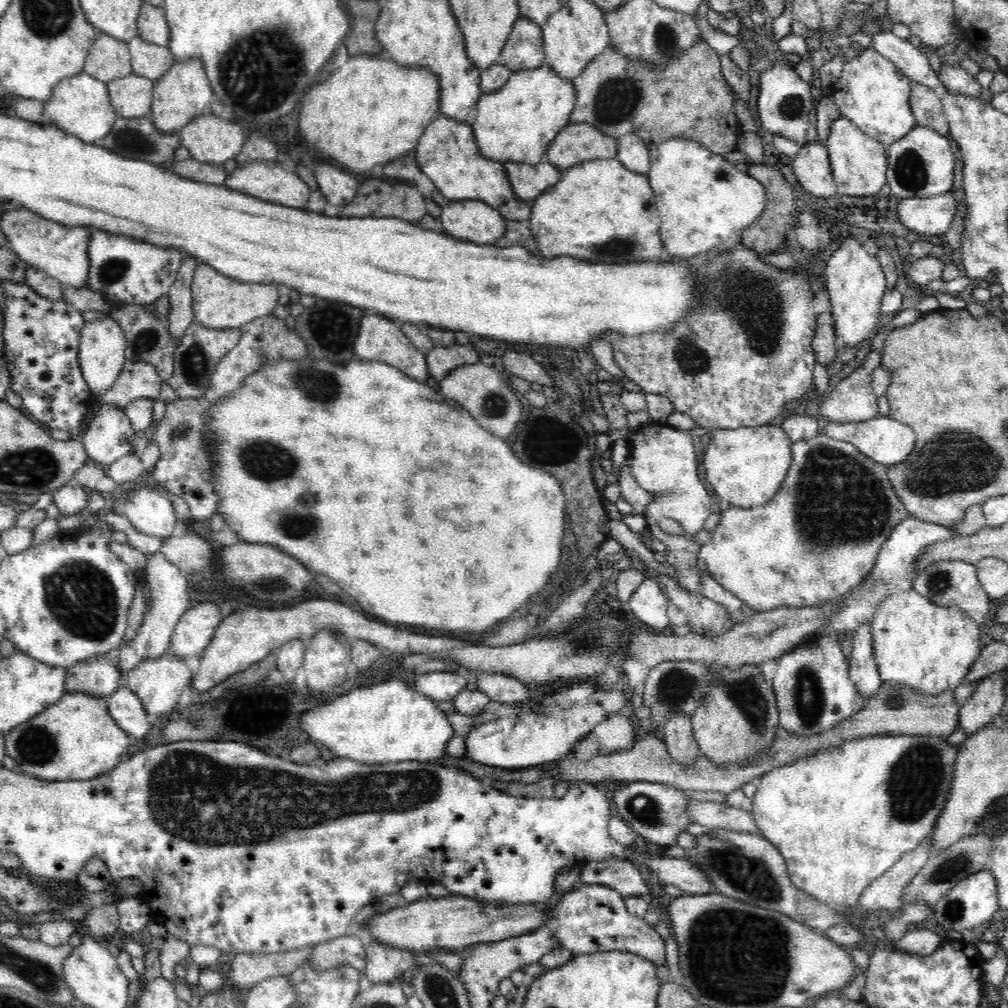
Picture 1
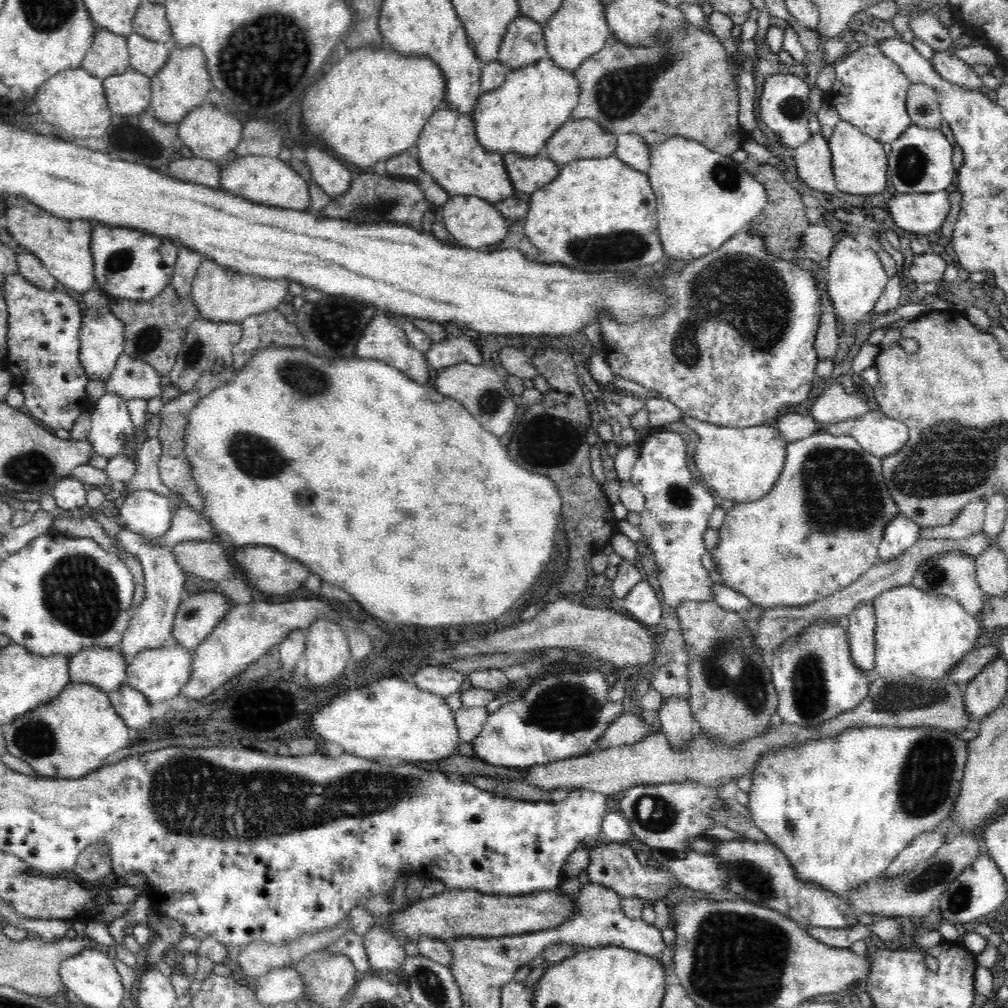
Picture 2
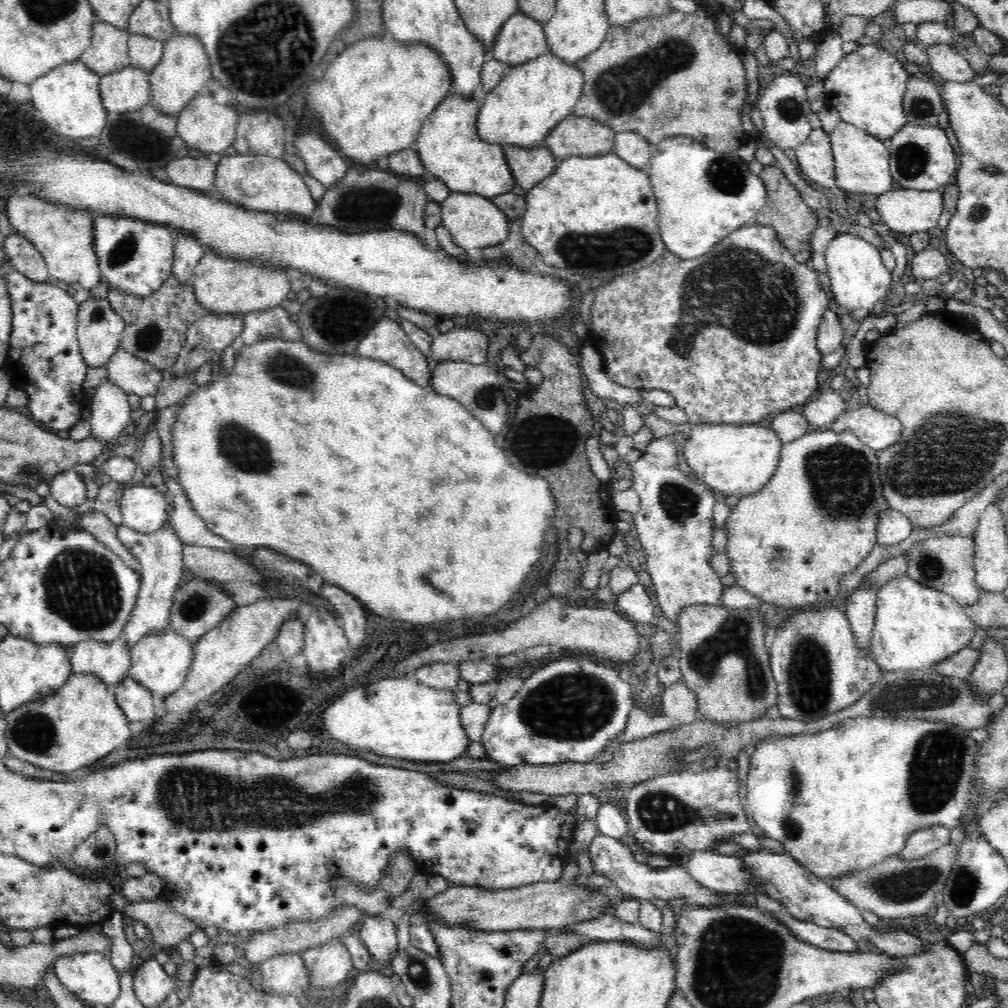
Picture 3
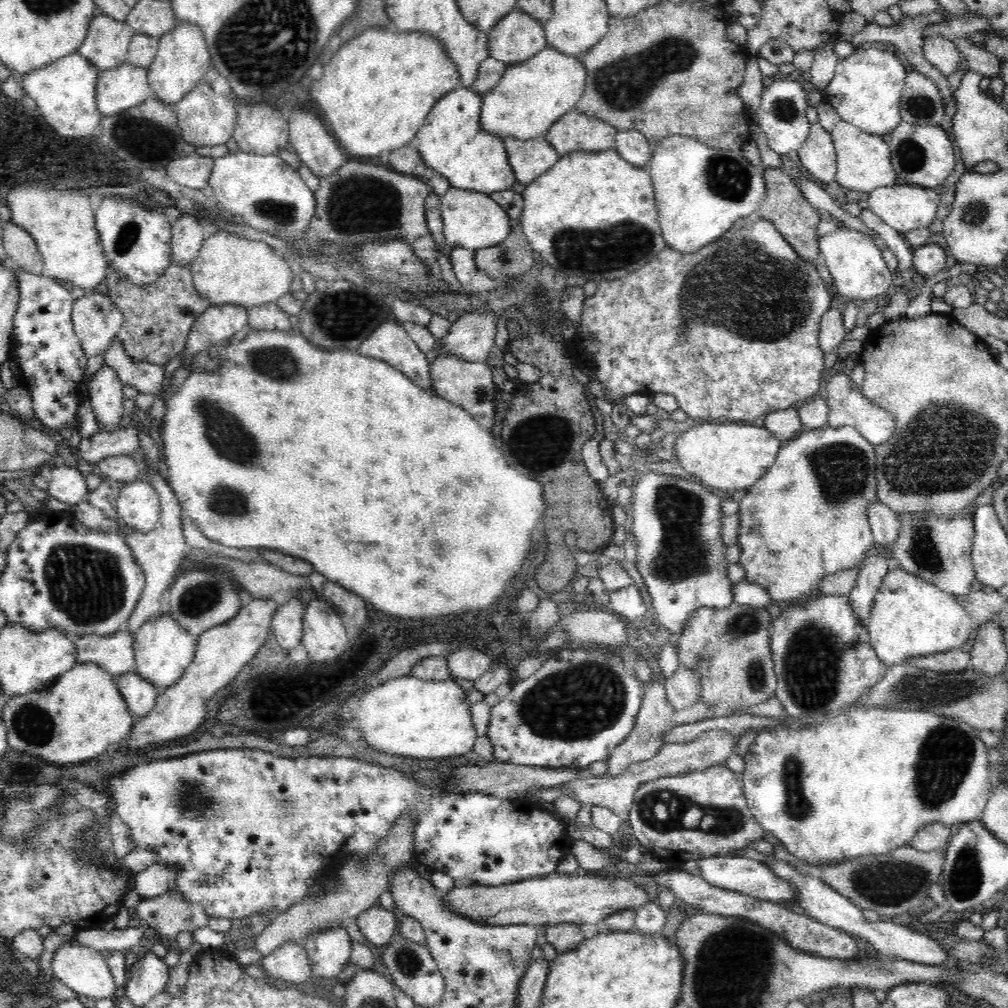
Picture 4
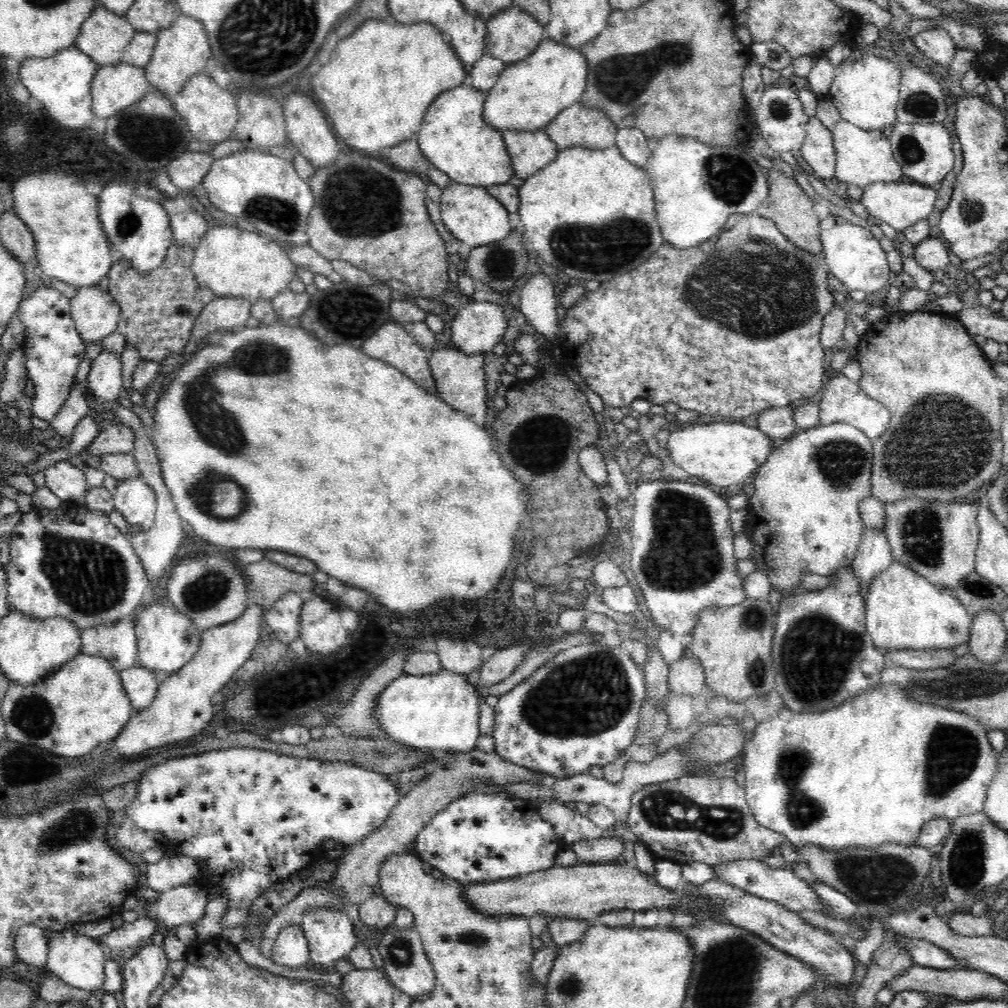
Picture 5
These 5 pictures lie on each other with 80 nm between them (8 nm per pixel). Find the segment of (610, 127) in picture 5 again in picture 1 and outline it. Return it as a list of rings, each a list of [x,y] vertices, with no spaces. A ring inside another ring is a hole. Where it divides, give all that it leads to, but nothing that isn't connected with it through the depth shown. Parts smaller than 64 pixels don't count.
[[[569,123],[550,144],[545,159],[566,173],[574,164],[617,156],[618,144],[590,124]]]

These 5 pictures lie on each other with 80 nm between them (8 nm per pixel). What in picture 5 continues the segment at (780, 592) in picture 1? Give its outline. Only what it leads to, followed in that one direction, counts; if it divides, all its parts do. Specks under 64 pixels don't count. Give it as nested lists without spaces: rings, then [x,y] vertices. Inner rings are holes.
[[[846,423],[820,425],[816,426],[816,428],[810,428],[804,431],[799,430],[794,436],[786,441],[776,444],[772,454],[768,456],[768,460],[766,460],[752,476],[755,490],[752,496],[749,497],[748,504],[745,507],[747,510],[747,521],[744,530],[746,533],[749,533],[750,538],[753,538],[753,540],[757,542],[756,546],[758,548],[752,549],[752,552],[750,552],[748,557],[752,558],[757,564],[755,570],[763,570],[767,574],[772,589],[788,596],[788,594],[792,593],[792,589],[796,589],[799,592],[804,591],[804,589],[800,589],[800,578],[802,578],[802,574],[806,574],[806,572],[830,576],[834,574],[838,568],[851,566],[856,556],[856,552],[858,552],[860,543],[862,542],[862,538],[864,538],[865,526],[860,518],[860,509],[858,509],[858,506],[860,506],[860,502],[862,502],[864,498],[871,496],[873,466],[872,450],[872,441],[855,426]]]

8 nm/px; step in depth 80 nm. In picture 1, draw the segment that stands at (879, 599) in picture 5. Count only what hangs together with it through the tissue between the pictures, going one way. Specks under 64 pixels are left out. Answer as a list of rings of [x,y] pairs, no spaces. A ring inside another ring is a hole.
[[[916,590],[893,594],[882,602],[872,623],[874,661],[876,661],[881,681],[895,684],[899,688],[913,688],[928,696],[936,696],[946,690],[955,690],[958,685],[964,683],[973,663],[982,653],[981,631],[982,627],[970,619],[966,613],[933,604]]]

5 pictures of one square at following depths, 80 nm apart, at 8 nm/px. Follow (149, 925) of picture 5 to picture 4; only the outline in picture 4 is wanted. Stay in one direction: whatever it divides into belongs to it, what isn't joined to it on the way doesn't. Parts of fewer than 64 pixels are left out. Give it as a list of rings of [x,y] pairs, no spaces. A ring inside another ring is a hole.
[[[129,926],[127,929],[117,928],[112,931],[96,927],[93,929],[78,929],[70,941],[108,954],[114,950],[128,950],[134,948],[132,946],[141,945],[143,936],[144,931],[141,926],[139,929]]]

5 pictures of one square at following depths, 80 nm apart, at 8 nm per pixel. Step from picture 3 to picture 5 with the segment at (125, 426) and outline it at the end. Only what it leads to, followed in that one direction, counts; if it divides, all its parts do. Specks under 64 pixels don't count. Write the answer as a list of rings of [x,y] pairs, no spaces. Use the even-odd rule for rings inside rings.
[[[103,350],[93,360],[87,386],[97,402],[117,402],[125,393],[122,387],[122,363],[115,354]]]

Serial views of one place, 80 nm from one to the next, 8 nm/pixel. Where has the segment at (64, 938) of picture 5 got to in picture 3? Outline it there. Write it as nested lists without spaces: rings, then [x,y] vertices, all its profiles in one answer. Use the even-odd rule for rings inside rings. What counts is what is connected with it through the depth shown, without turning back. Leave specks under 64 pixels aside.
[[[74,952],[54,962],[59,981],[71,992],[90,1004],[112,1007],[121,990],[120,975],[106,952]]]

